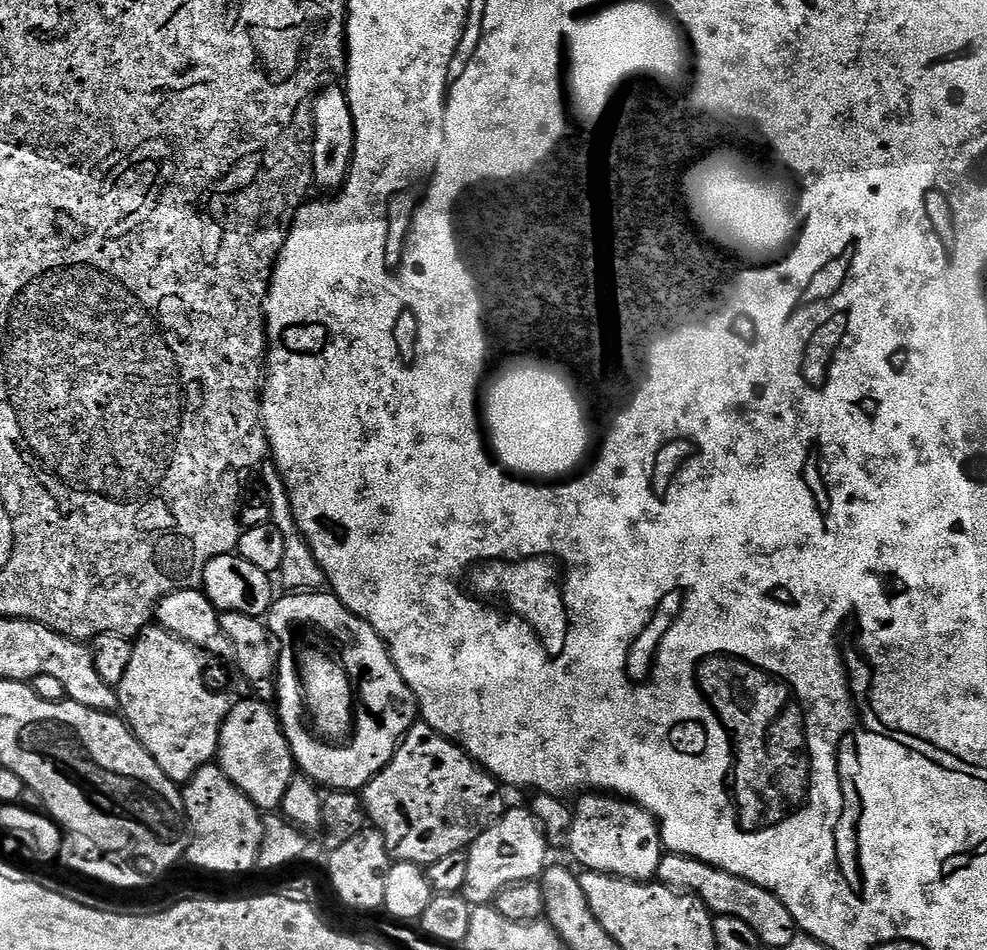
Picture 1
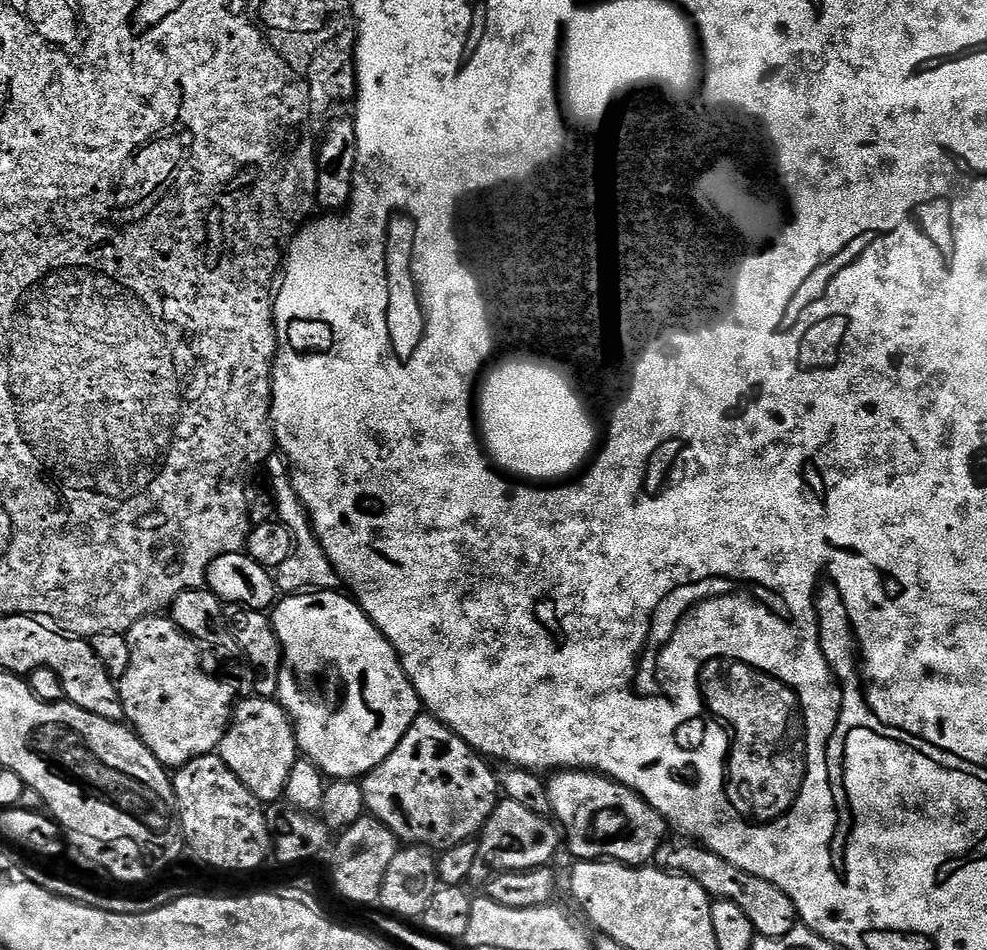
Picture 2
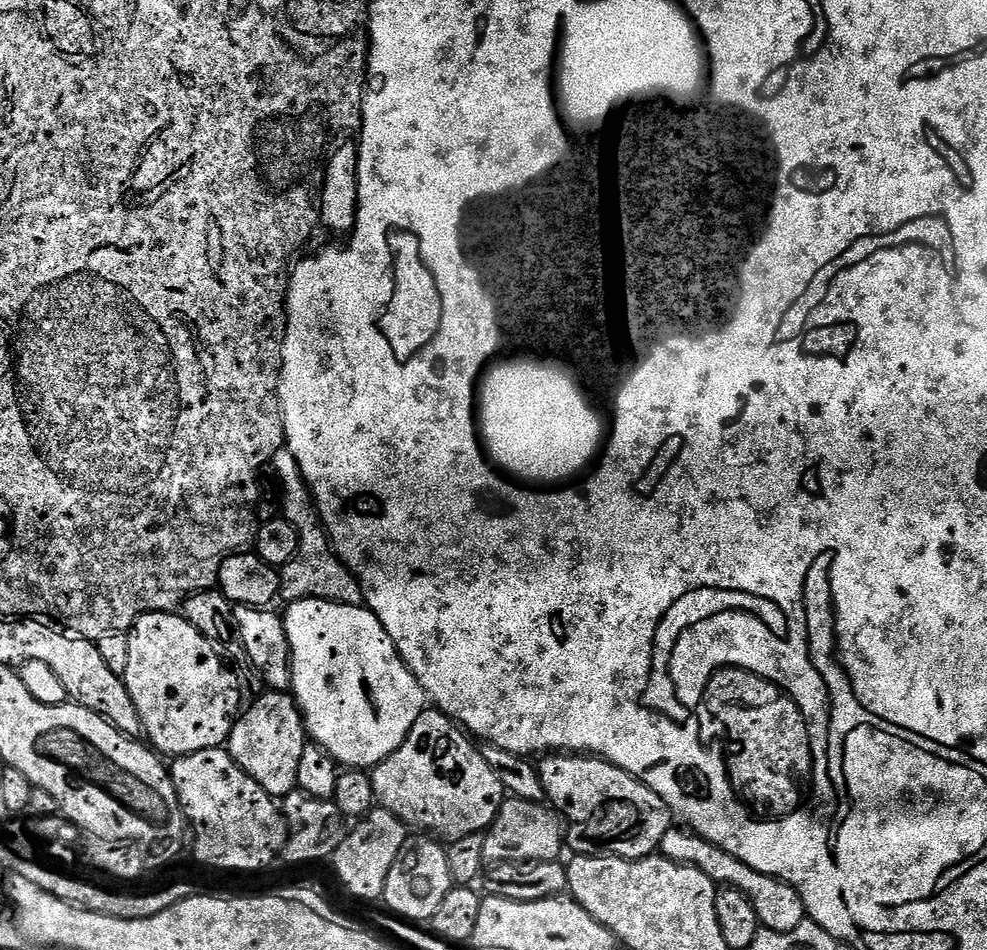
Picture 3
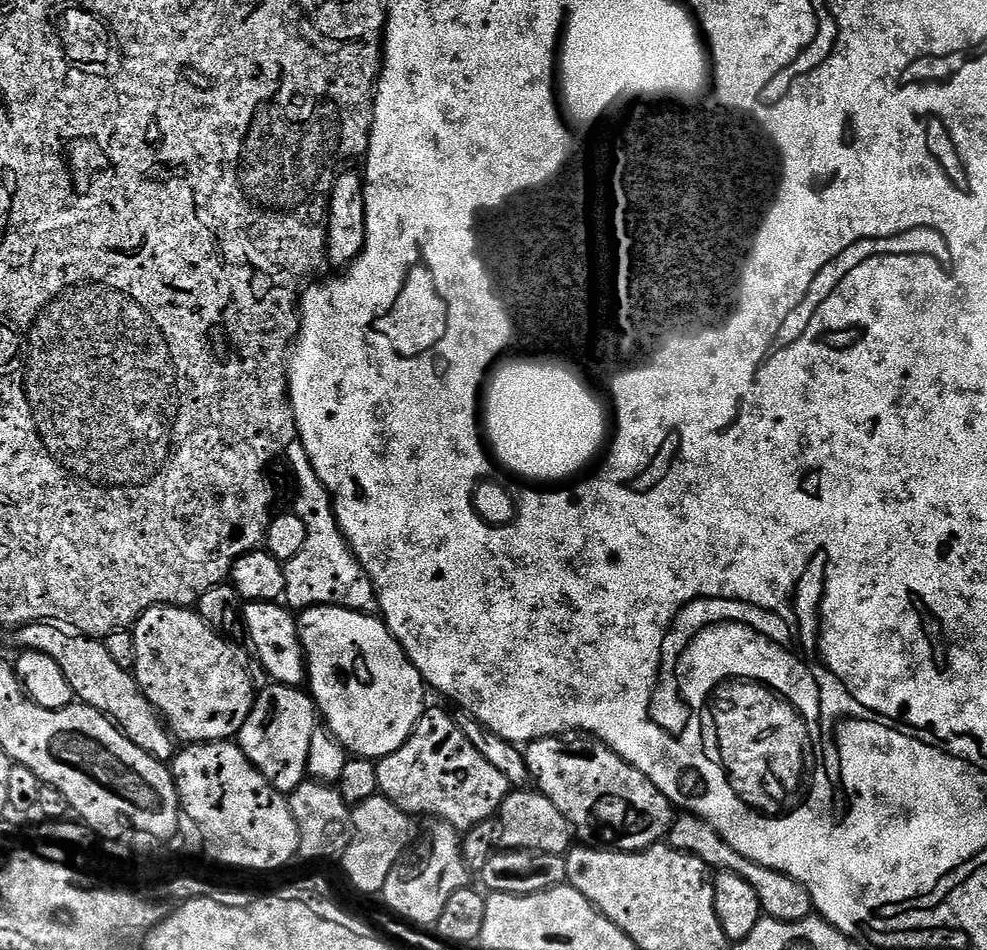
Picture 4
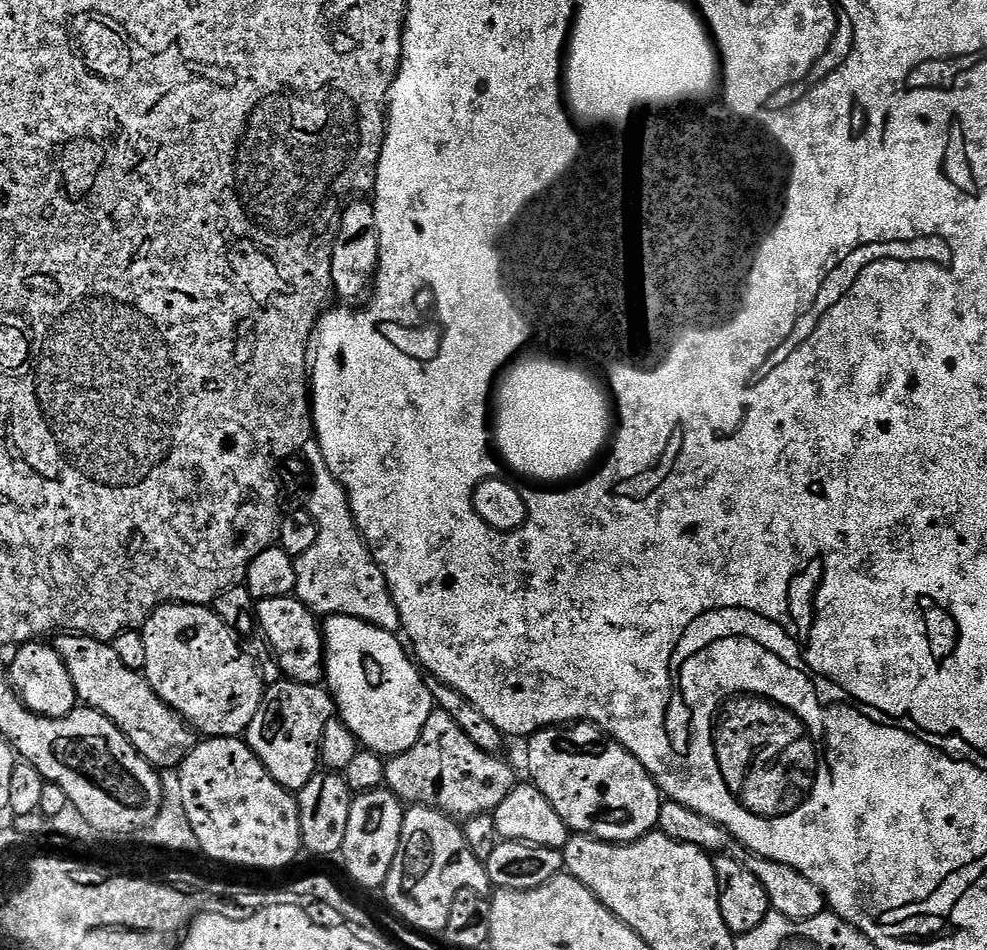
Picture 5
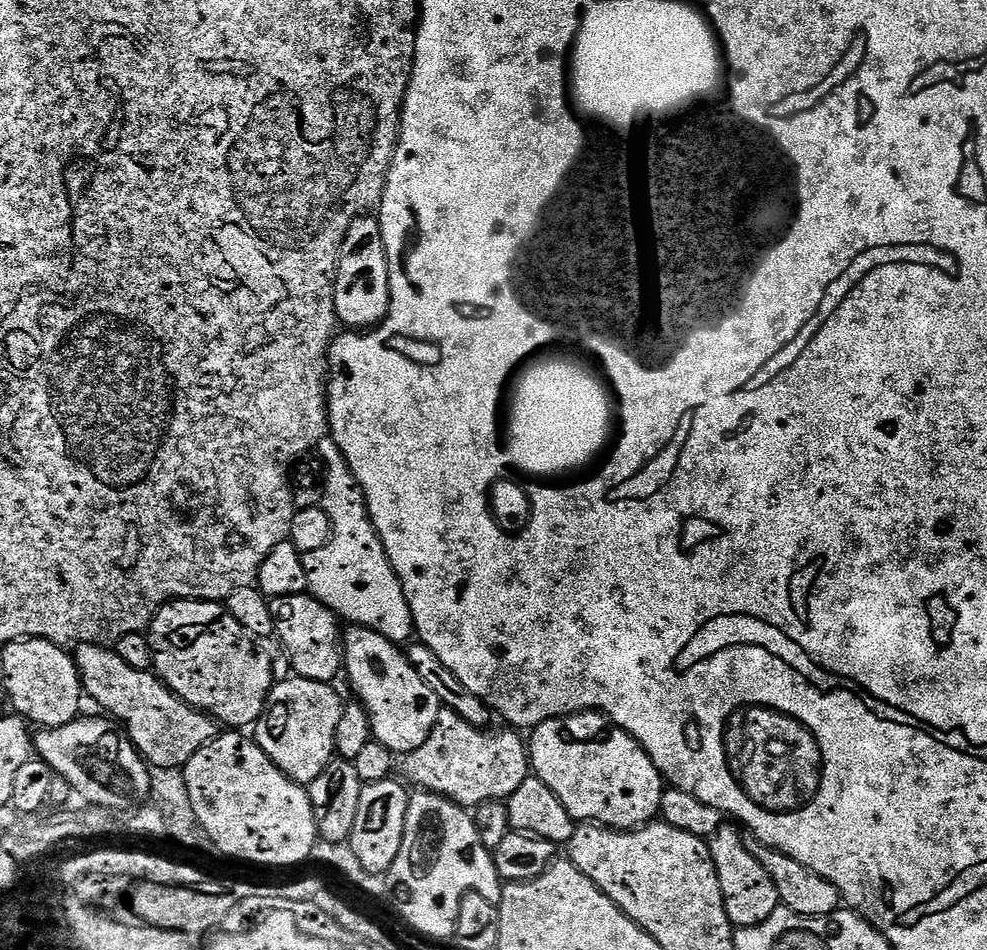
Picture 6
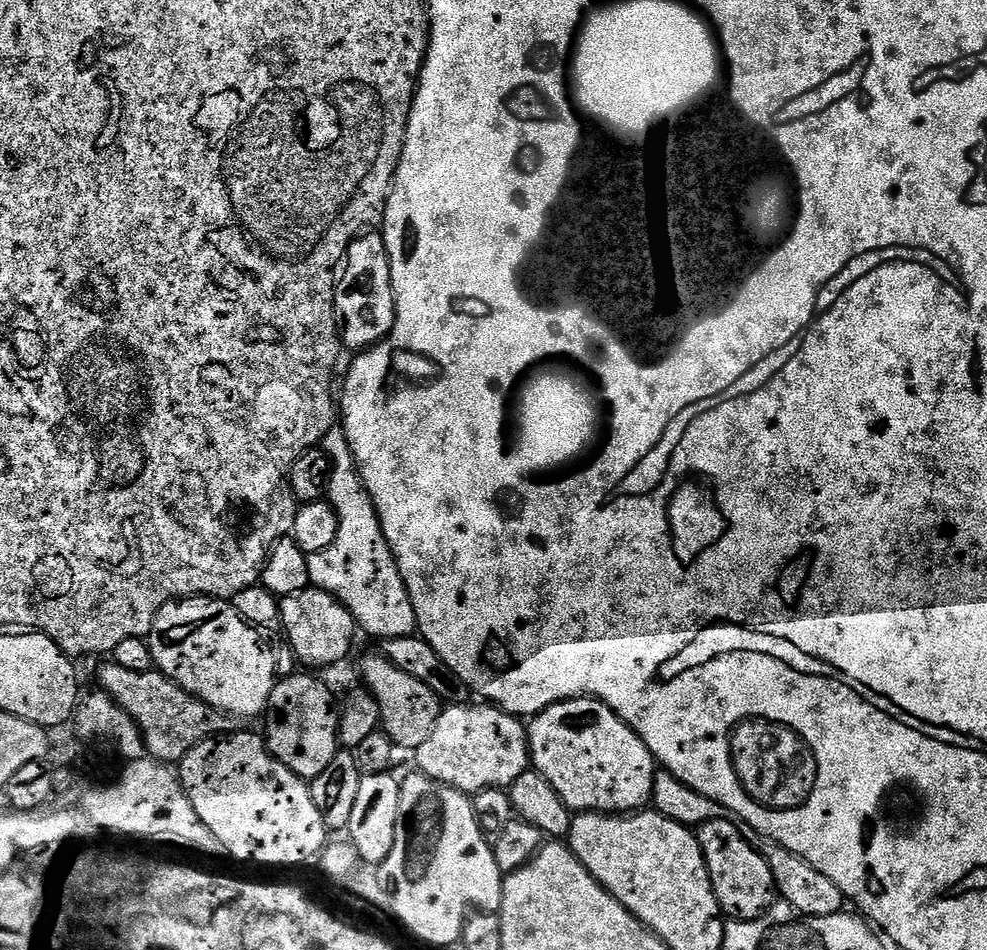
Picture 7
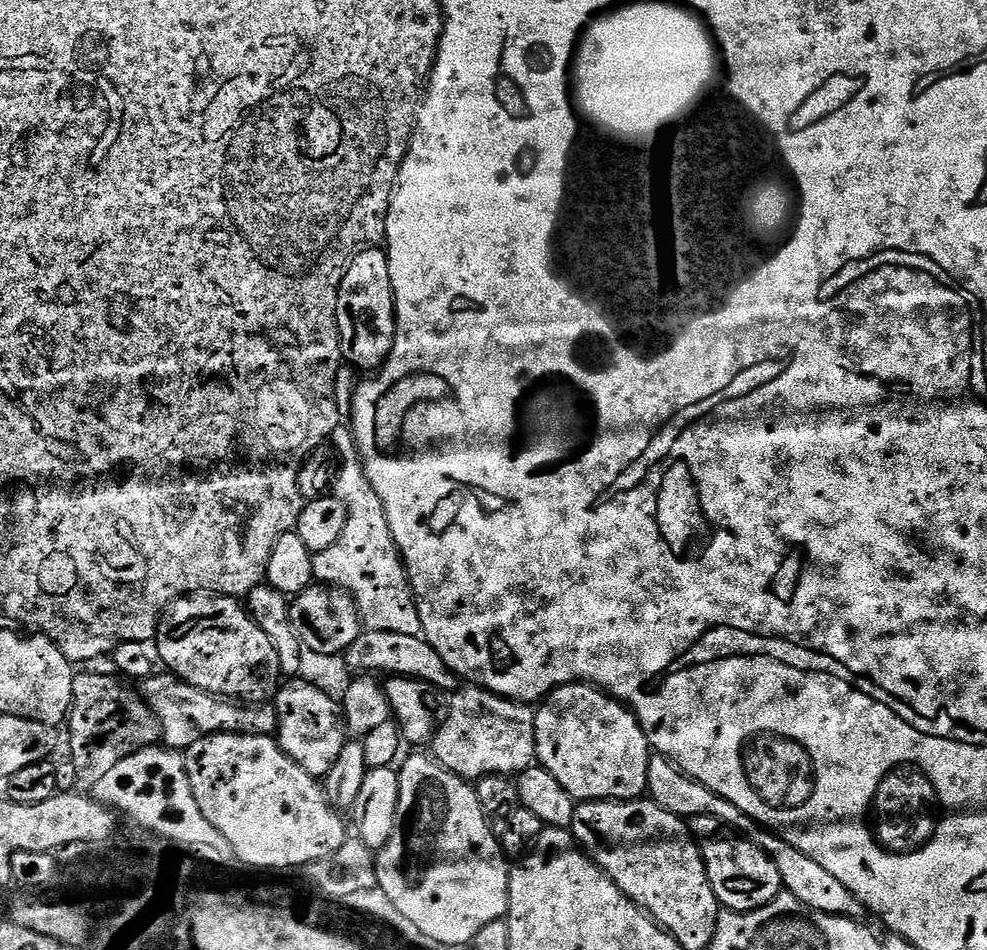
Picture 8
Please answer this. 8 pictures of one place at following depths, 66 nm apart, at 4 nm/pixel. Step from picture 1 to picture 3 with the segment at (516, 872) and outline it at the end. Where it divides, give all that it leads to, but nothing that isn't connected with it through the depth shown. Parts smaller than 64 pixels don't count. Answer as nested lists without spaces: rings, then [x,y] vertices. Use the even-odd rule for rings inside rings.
[[[508,798],[486,833],[484,859],[489,865],[560,860],[560,851],[565,851],[565,848],[566,832],[562,827],[561,817],[551,807],[535,800]]]

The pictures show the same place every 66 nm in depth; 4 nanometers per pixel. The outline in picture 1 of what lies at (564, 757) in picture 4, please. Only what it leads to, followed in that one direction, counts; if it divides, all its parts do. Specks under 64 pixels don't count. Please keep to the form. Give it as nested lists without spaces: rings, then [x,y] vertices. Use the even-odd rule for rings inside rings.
[[[584,794],[577,800],[580,801],[574,804],[572,829],[568,831],[566,848],[567,851],[572,851],[573,858],[581,864],[579,867],[607,876],[621,876],[623,880],[651,881],[658,870],[660,859],[666,855],[656,817],[651,816],[640,804],[633,804],[630,800],[612,794]]]

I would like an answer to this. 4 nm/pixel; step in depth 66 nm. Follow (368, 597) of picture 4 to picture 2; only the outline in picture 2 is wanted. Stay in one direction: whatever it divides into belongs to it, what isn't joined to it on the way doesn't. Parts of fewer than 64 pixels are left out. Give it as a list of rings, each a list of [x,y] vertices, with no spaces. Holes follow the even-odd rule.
[[[273,454],[266,461],[267,468],[268,480],[272,483],[272,500],[276,503],[275,519],[279,520],[282,526],[286,526],[286,530],[290,530],[292,535],[290,558],[286,558],[286,562],[282,562],[282,566],[278,566],[274,570],[277,589],[284,594],[304,594],[309,590],[335,589],[338,584],[336,571],[330,558],[326,558],[326,554],[316,537],[316,531],[312,529],[312,521],[308,519],[308,512],[294,490],[287,459],[283,455]]]

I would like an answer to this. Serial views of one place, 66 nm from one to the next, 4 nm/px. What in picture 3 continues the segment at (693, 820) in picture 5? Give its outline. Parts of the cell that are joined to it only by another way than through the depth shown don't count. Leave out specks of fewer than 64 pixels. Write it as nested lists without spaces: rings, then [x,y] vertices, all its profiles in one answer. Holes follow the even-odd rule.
[[[672,827],[662,837],[658,852],[666,859],[673,860],[675,864],[688,864],[692,868],[702,870],[702,874],[706,874],[706,878],[710,878],[718,886],[736,888],[750,902],[750,906],[754,906],[754,914],[758,914],[761,925],[765,928],[775,932],[789,932],[797,928],[806,918],[802,898],[798,894],[798,890],[794,890],[794,886],[790,886],[778,878],[770,878],[758,870],[750,870],[750,866],[746,866],[746,862],[738,862],[738,858],[734,858],[734,854],[726,854],[726,850],[714,846],[714,842],[697,836],[691,830]]]

